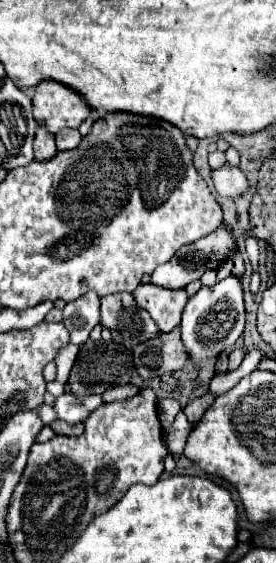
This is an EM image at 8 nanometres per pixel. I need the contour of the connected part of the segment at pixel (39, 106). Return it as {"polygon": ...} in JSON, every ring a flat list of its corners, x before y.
{"polygon":[[42,80,36,86,36,94,32,98,34,118,44,122,50,132,60,132,62,128,78,128,92,112,72,88,64,88,64,84,56,84,56,80]]}

